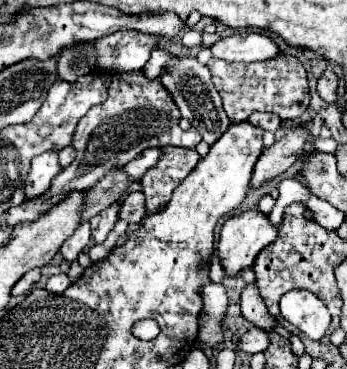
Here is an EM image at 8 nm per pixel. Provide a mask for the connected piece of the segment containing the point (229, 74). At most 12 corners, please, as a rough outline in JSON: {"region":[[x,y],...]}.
{"region":[[295,56],[207,62],[233,124],[253,112],[295,120],[309,108]]}

